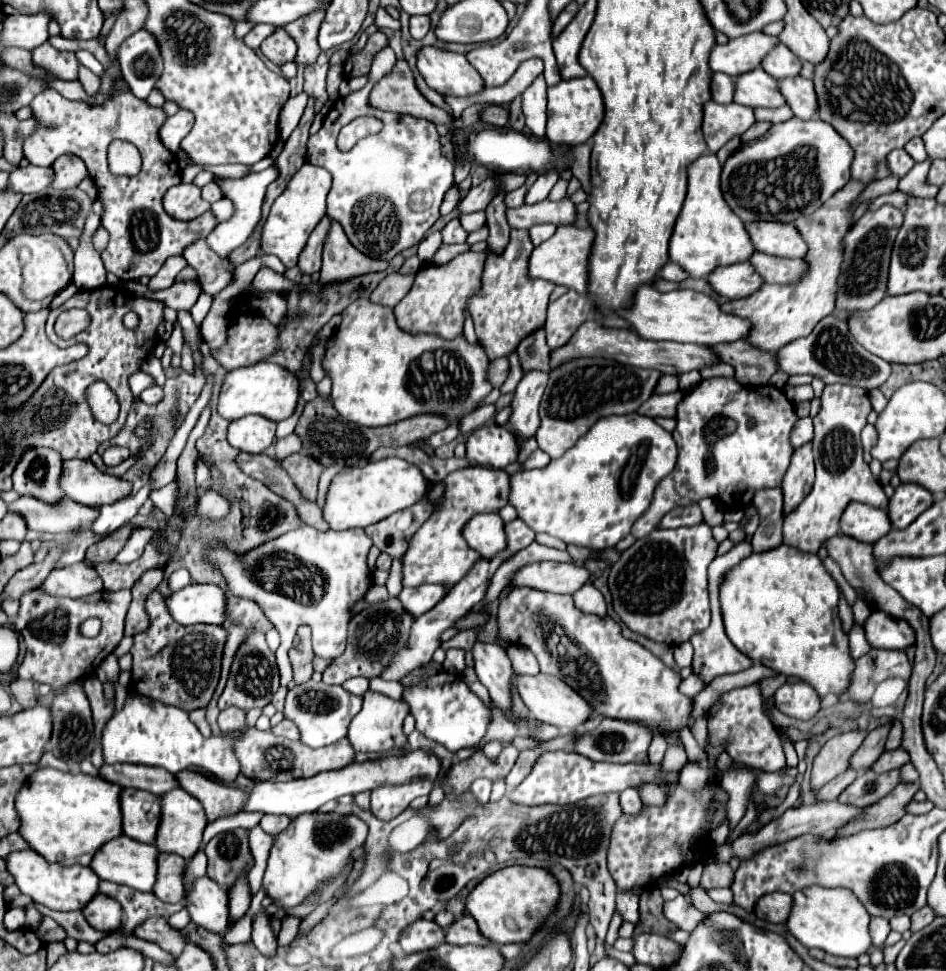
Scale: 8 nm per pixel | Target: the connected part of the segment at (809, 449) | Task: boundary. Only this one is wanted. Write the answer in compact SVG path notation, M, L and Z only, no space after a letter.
M805 443L805 447L797 447L791 459L791 465L783 477L783 495L785 495L785 513L797 507L803 497L811 491L815 479L813 465L813 445Z

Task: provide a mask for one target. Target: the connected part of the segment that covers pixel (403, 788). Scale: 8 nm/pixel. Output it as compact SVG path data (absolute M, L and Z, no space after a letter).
M415 781L405 785L383 785L371 791L371 809L407 809L419 795L429 795L435 781Z

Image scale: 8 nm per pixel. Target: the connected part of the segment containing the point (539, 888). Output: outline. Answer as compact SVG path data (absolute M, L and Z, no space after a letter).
M505 867L485 877L467 897L467 911L479 923L479 931L495 943L527 943L533 933L555 913L561 885L547 869Z

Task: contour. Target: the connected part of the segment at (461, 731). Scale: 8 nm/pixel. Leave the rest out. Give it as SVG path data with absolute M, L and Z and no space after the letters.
M441 671L425 681L407 687L403 699L411 705L411 713L415 715L415 727L427 737L451 753L457 753L463 747L477 747L485 737L489 725L489 707L467 687L463 675Z

